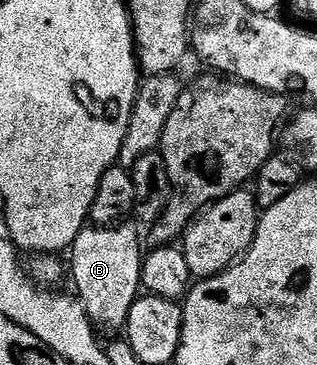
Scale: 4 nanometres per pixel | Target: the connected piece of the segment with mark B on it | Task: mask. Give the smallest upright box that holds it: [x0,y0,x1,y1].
[71,220,143,331]

